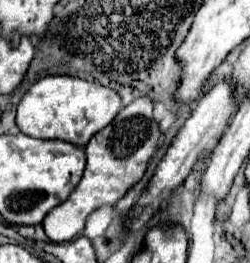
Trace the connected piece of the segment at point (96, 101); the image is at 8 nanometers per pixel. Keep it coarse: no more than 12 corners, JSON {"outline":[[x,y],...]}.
{"outline":[[75,77],[39,79],[17,107],[35,139],[85,147],[121,107]]}

